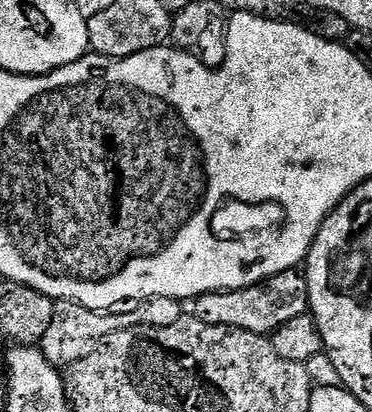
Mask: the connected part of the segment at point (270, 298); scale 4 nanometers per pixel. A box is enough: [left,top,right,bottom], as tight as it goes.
[194,270,309,337]

